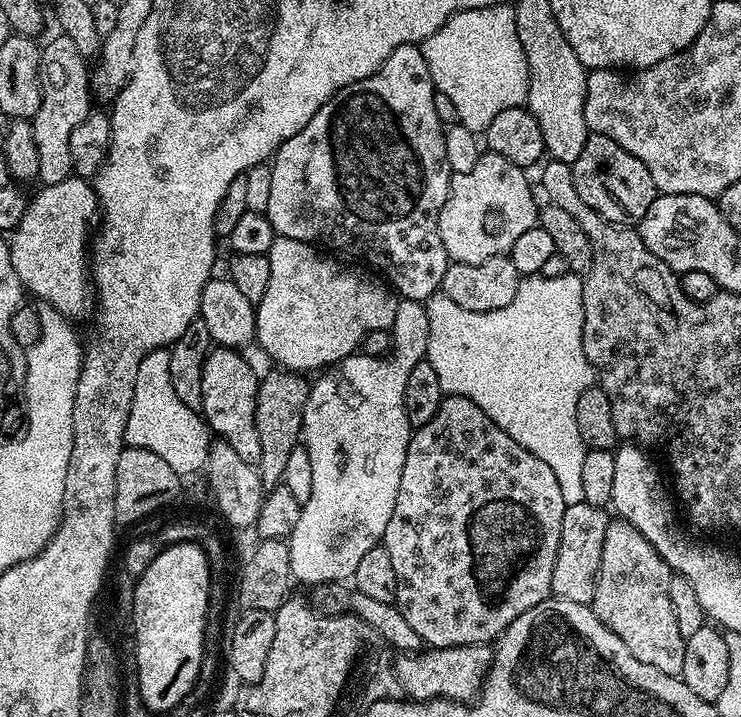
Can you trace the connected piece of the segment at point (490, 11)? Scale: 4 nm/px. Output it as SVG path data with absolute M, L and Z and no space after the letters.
M502 2L493 8L471 8L456 12L430 38L419 45L420 53L426 58L430 78L437 92L447 94L458 110L458 123L471 132L483 134L502 114L502 110L519 108L528 98L528 56L518 40L516 10L511 3Z

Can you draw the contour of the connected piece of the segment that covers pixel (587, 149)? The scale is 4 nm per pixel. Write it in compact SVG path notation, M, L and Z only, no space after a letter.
M589 134L586 146L582 146L582 154L578 154L571 165L576 193L582 202L610 222L623 225L639 222L656 201L658 193L654 178L650 178L650 170L646 170L646 166L642 166L634 154L622 150L622 146L618 146L618 142L606 134Z

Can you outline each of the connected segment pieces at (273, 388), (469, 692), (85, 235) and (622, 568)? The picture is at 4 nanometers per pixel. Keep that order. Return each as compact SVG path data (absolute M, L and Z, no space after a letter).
M274 368L265 377L263 375L257 383L255 429L258 430L260 456L256 465L265 491L271 491L283 481L289 454L298 444L301 431L298 417L303 411L310 388L305 377L280 368Z
M460 644L457 648L429 647L427 651L425 656L400 654L395 657L396 676L406 689L407 695L422 700L443 697L446 700L471 701L481 689L490 667L489 649L482 644Z
M71 176L62 182L43 185L36 196L25 205L24 214L19 225L10 236L11 265L21 285L28 289L43 303L51 304L57 312L65 317L80 315L88 306L88 296L92 294L88 277L88 249L92 222L99 217L99 200L95 187L85 178Z
M613 519L606 530L606 542L602 544L602 566L598 570L590 607L611 632L626 642L626 650L630 650L638 662L646 662L646 666L654 666L654 670L662 670L662 674L680 676L686 662L686 637L682 630L678 630L678 618L674 618L674 606L670 606L670 578L673 574L658 550L654 550L652 543L629 520Z

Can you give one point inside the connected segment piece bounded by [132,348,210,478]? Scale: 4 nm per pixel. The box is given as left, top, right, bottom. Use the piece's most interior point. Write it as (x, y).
(177, 433)

